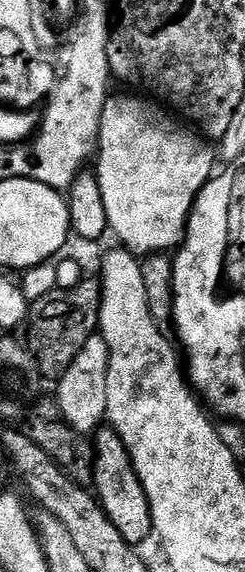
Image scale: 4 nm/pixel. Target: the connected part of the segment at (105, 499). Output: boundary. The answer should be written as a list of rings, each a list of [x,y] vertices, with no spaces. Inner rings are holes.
[[[102,426],[93,436],[93,482],[92,487],[108,520],[119,530],[125,541],[139,545],[153,533],[153,519],[149,499],[135,474],[129,451],[111,426]]]

